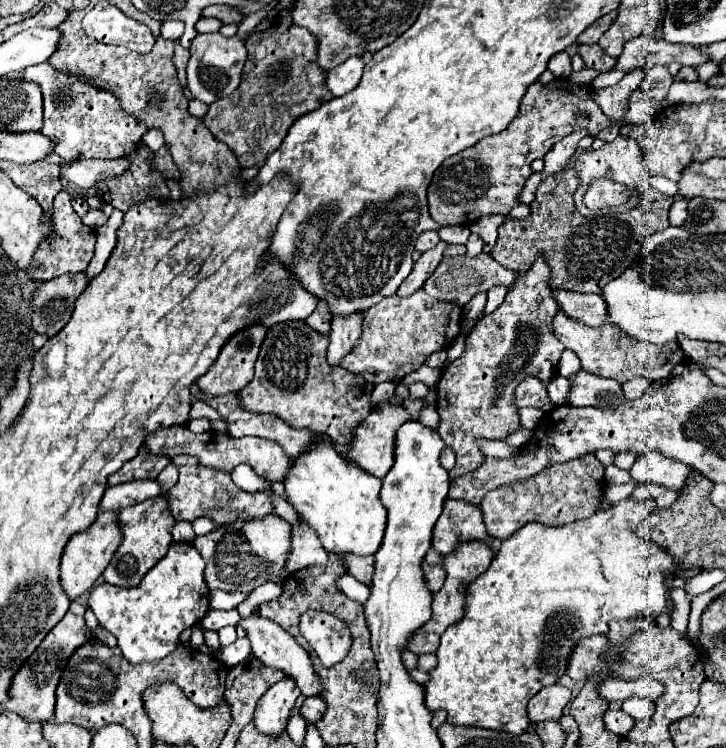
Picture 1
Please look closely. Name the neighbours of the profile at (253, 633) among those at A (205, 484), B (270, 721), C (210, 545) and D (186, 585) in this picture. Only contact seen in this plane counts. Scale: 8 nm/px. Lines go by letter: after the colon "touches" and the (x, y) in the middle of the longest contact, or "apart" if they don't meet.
A: apart
B: touches (295, 682)
C: apart
D: apart

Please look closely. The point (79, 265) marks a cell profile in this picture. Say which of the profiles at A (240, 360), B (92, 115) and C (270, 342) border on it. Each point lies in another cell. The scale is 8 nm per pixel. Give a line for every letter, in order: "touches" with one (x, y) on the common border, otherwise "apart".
A: apart
B: apart
C: apart

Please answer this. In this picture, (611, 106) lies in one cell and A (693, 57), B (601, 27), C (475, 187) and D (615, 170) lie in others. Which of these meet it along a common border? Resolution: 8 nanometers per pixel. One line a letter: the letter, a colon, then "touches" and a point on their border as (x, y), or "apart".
A: touches (634, 68)
B: apart
C: touches (604, 112)
D: apart

